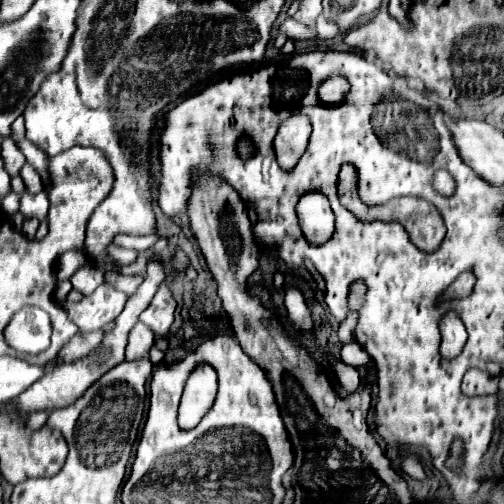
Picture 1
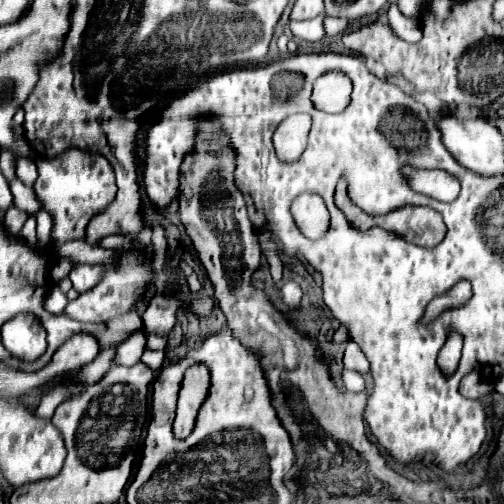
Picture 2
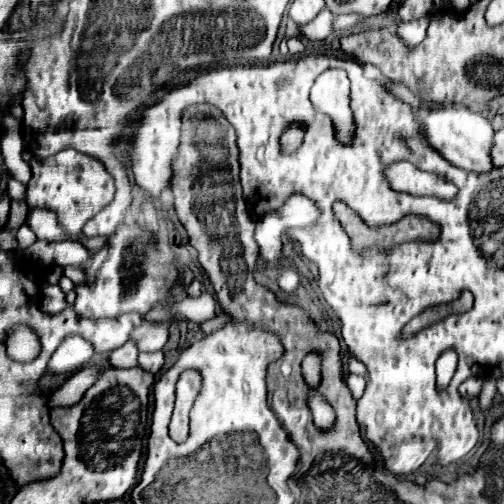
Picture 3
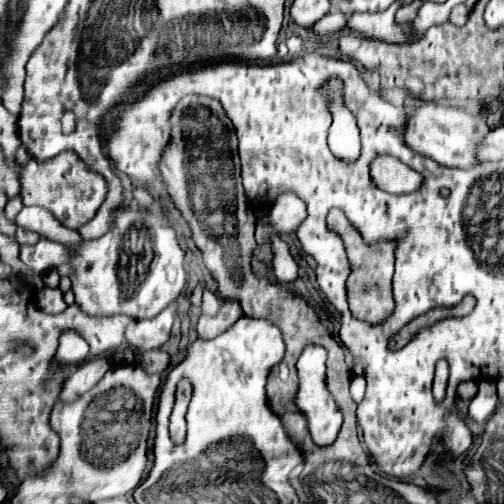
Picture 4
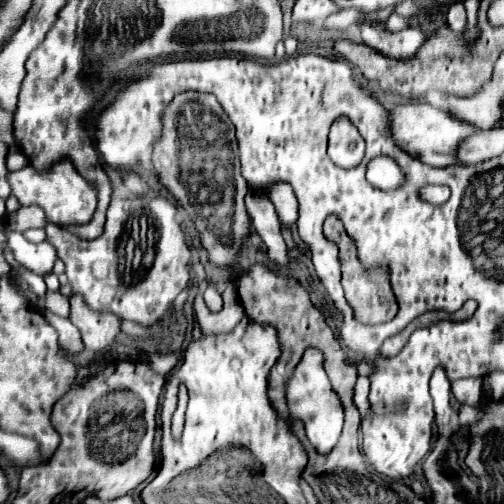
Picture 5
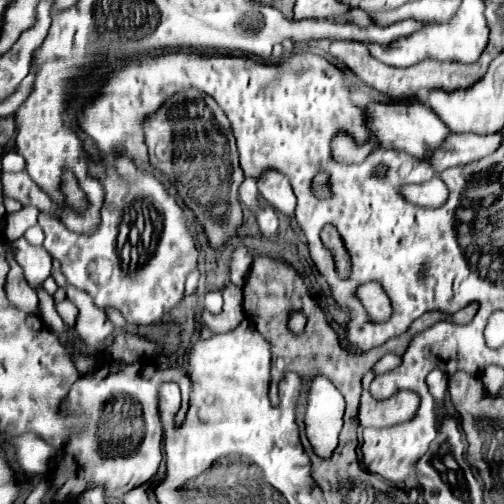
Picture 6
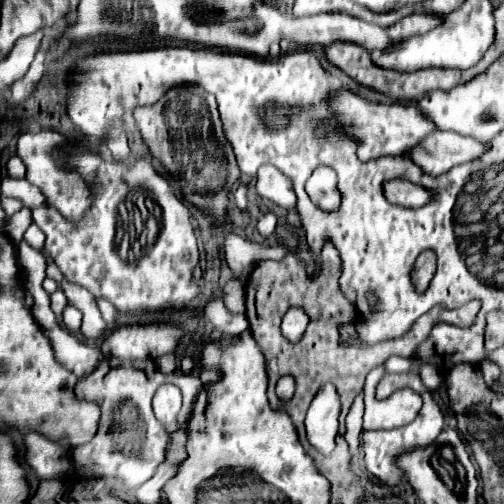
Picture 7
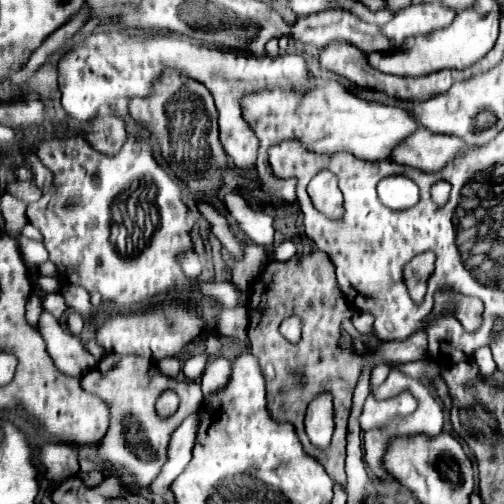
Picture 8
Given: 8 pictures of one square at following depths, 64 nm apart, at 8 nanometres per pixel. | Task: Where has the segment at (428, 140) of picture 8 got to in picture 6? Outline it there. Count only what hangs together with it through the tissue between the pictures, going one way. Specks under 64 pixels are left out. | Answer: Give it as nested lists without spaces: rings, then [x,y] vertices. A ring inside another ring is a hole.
[[[452,134],[448,140],[444,140],[444,148],[432,156],[432,160],[426,160],[434,172],[444,172],[452,166],[470,164],[474,160],[480,160],[484,156],[490,156],[500,144],[500,134],[494,136],[476,136],[476,134]]]

